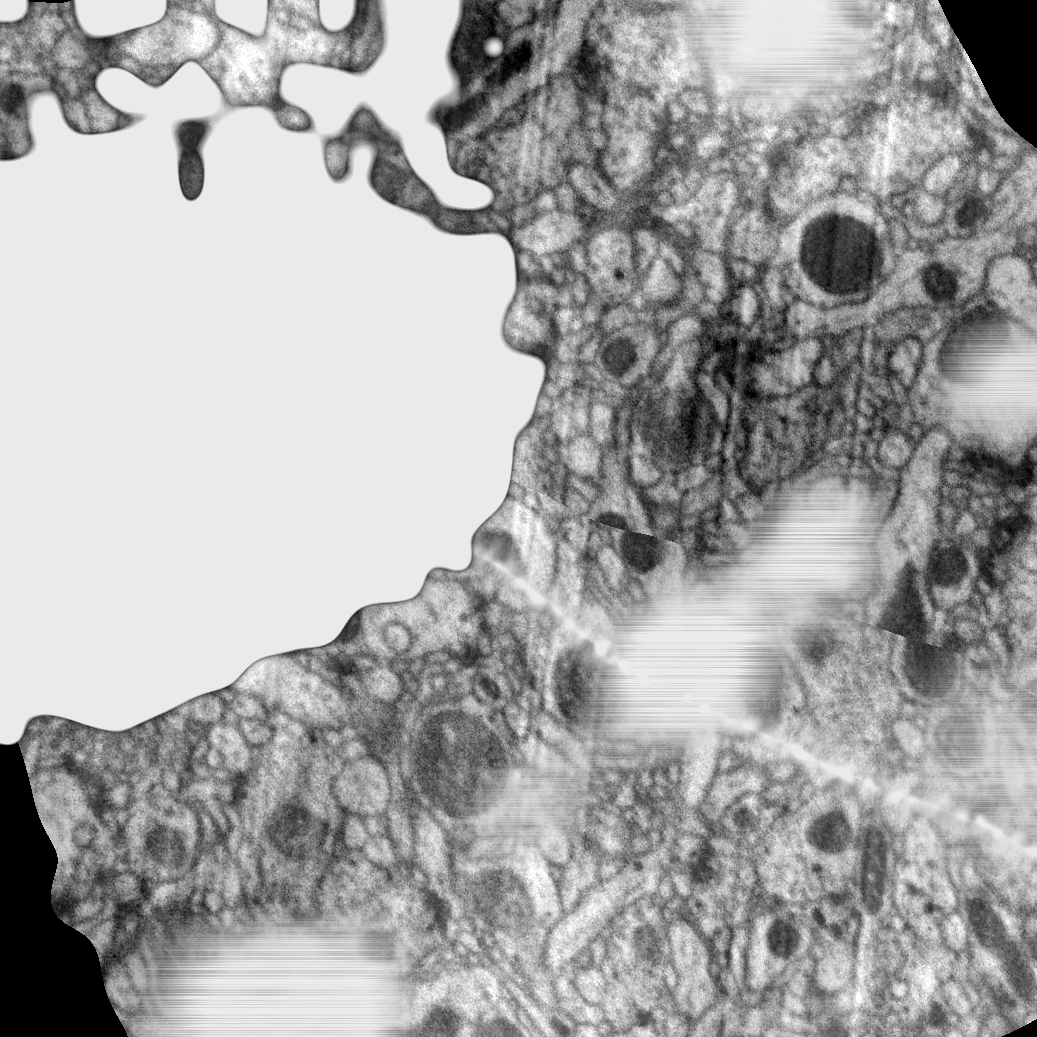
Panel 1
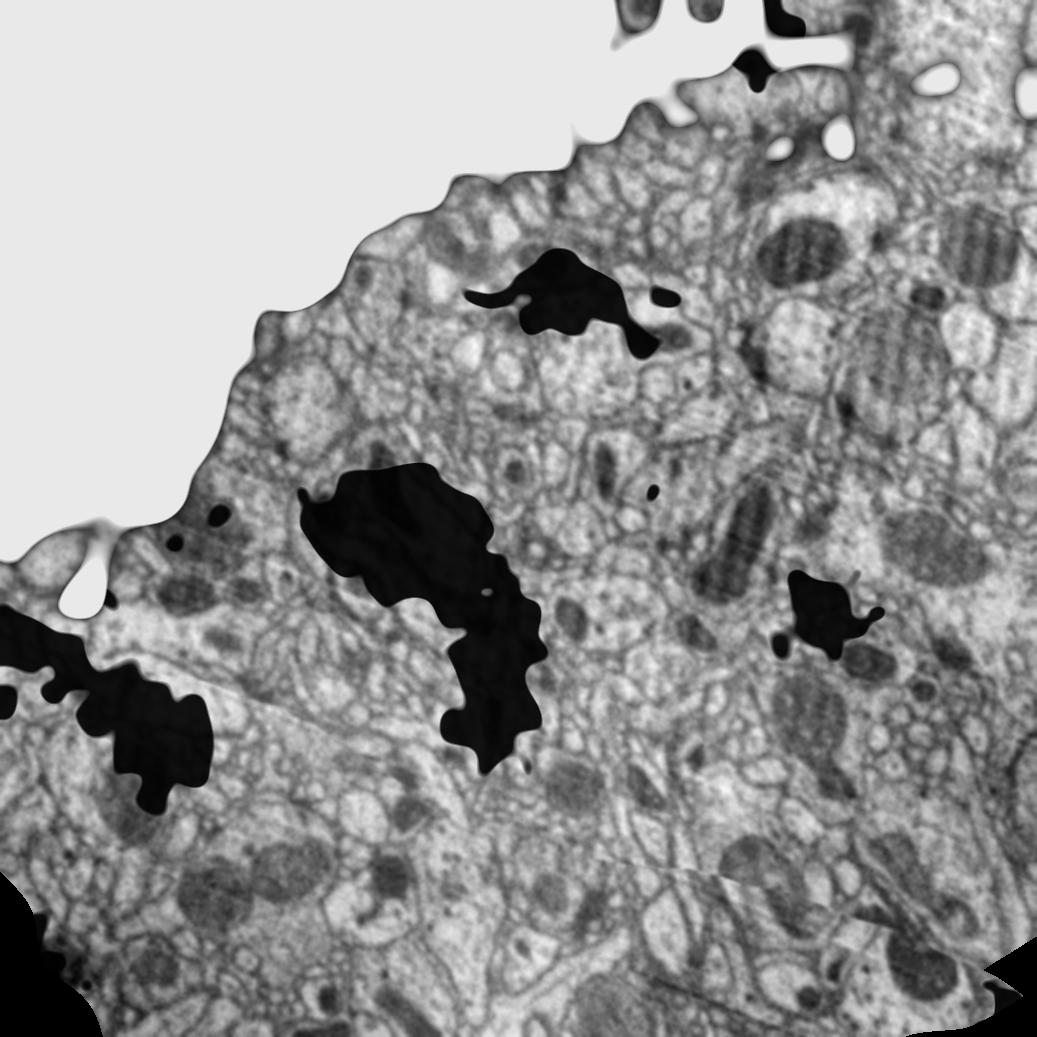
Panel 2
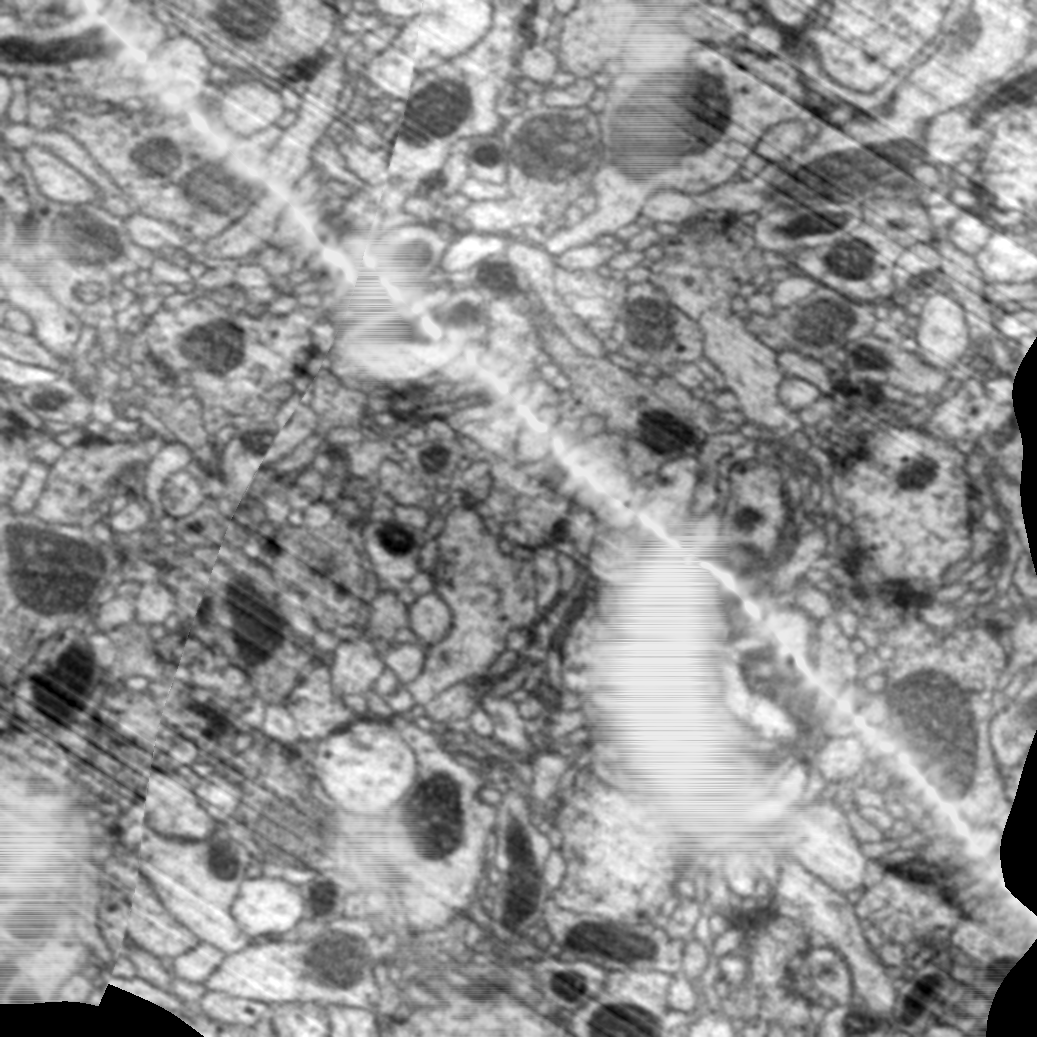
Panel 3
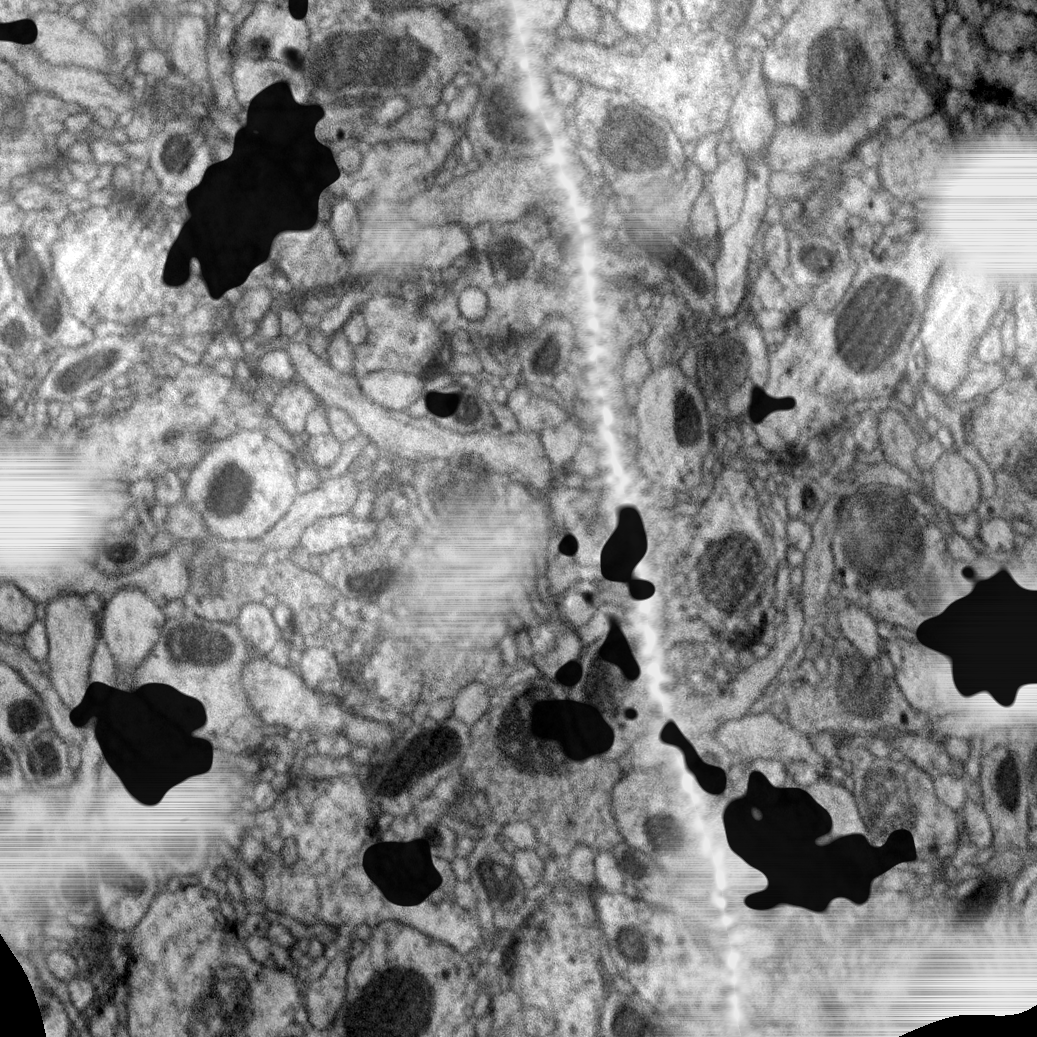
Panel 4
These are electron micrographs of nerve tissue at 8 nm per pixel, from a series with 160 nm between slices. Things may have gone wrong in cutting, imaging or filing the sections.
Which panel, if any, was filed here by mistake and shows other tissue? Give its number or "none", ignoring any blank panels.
none

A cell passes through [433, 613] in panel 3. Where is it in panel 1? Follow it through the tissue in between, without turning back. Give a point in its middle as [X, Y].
[661, 285]

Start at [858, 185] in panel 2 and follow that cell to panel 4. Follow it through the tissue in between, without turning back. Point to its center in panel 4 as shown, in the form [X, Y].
[172, 423]

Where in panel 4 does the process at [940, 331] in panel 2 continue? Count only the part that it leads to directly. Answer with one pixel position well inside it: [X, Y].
[132, 620]

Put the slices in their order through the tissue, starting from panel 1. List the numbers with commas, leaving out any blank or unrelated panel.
1, 4, 3, 2

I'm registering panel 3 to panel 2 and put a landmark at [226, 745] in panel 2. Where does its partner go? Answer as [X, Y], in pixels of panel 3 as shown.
[382, 41]

